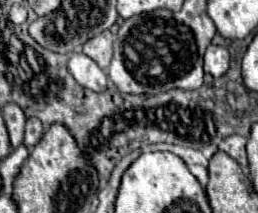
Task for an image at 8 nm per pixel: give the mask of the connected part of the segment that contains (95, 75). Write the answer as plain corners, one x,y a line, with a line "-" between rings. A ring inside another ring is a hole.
73,52
67,64
71,76
83,84
85,88
97,90
101,92
103,88
107,88
107,74
97,66
97,62
93,58
89,58
83,52

